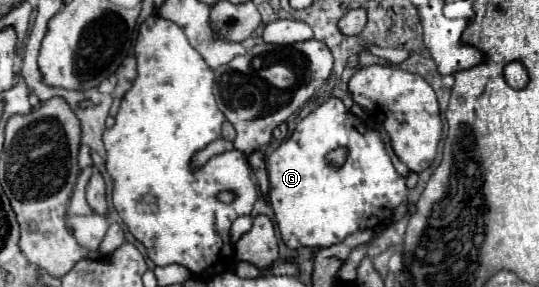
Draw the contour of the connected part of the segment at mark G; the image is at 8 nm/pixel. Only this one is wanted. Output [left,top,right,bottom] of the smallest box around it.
[266,97,408,249]

